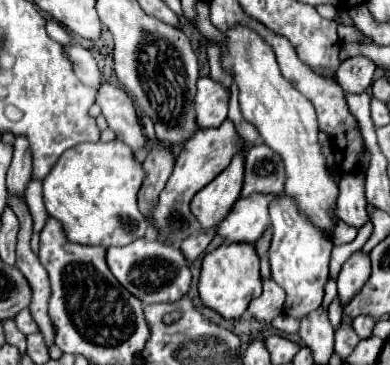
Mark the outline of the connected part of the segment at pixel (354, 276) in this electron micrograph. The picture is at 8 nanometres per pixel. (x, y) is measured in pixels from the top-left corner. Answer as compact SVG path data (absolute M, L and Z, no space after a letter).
M355 252L341 268L339 278L337 278L337 290L339 290L339 302L341 308L345 308L359 292L361 288L367 284L371 276L371 268L369 268L369 254L361 254Z

